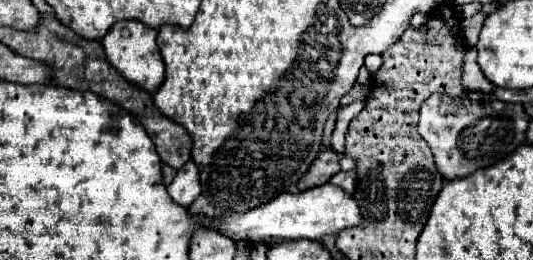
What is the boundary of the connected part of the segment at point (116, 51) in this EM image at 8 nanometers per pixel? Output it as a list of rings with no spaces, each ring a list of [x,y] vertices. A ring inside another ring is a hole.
[[[120,20],[102,38],[102,46],[104,46],[104,54],[106,54],[108,62],[128,82],[136,84],[138,88],[144,88],[144,92],[148,92],[148,94],[154,94],[164,82],[164,60],[156,46],[156,36],[158,36],[158,32],[146,28],[142,22]]]

